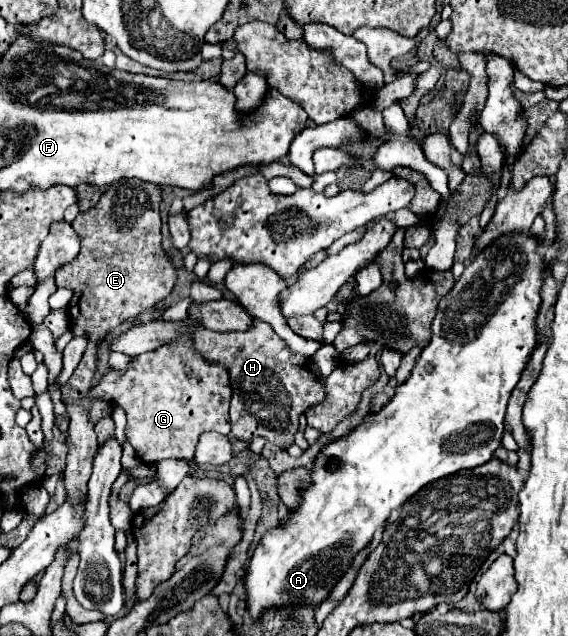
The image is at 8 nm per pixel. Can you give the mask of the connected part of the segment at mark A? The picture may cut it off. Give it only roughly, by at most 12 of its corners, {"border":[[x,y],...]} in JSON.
{"border":[[542,238],[490,242],[392,400],[328,444],[246,576],[320,604],[390,512],[492,458]]}

